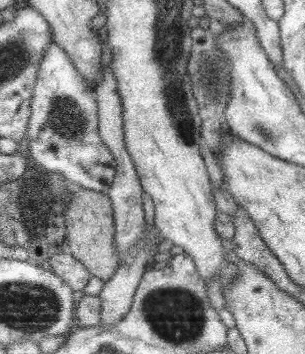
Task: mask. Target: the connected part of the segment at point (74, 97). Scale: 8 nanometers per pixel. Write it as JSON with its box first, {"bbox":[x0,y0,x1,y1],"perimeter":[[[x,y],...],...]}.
{"bbox":[27,44,119,193],"perimeter":[[[52,44],[41,62],[40,78],[32,100],[31,122],[27,137],[28,154],[33,166],[51,173],[63,173],[67,180],[76,182],[85,189],[105,193],[113,186],[119,164],[100,133],[100,108],[96,86],[91,86],[81,70],[72,62],[69,54],[60,46]]]}

